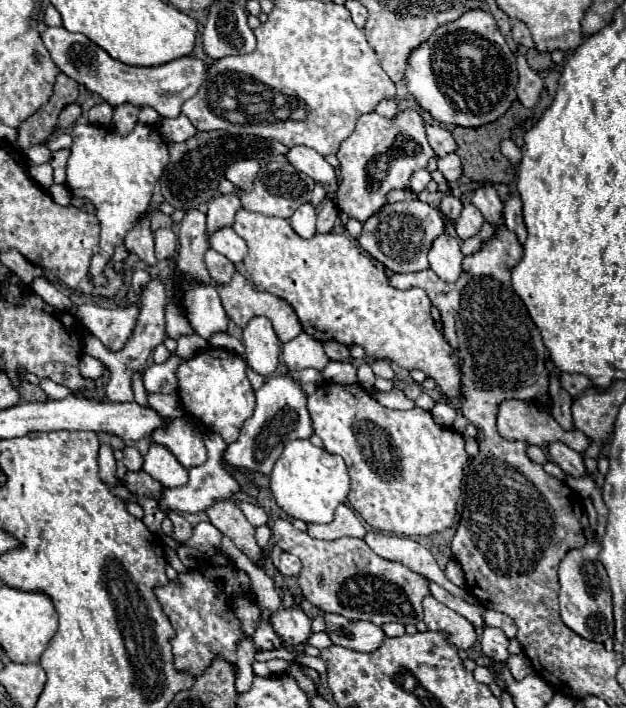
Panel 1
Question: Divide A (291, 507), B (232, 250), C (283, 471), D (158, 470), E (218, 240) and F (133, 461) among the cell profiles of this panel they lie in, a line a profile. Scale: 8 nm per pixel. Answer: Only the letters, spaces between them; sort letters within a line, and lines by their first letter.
A C
B E
D
F

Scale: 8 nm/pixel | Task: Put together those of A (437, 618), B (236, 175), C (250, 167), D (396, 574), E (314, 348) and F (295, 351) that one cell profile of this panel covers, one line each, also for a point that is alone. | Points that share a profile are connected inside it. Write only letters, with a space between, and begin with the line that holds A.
A
B C
D
E F

